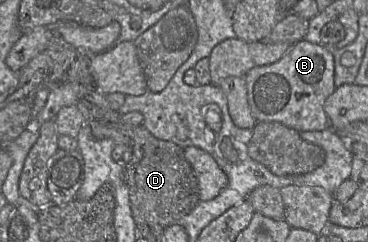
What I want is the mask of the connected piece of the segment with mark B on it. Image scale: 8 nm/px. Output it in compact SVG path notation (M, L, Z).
M303 39L291 46L278 61L257 66L245 75L248 102L255 119L284 124L298 132L322 131L330 128L324 111L326 99L335 91L334 56L323 44Z

